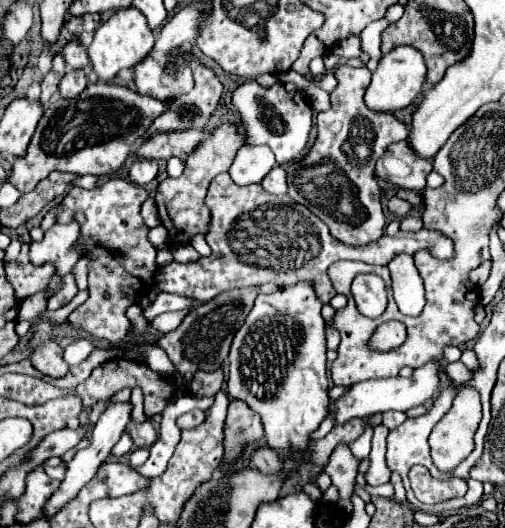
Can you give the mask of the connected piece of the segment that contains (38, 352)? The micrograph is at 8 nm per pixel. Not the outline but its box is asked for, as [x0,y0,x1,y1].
[31,290,89,378]

